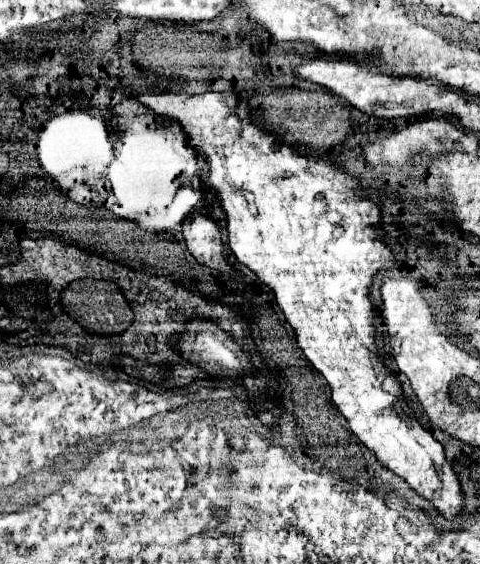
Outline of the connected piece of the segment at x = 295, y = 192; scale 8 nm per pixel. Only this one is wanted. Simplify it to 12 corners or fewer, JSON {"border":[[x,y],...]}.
{"border":[[236,94],[138,100],[210,166],[350,430],[446,518],[462,490],[376,354],[392,268],[354,178]]}

